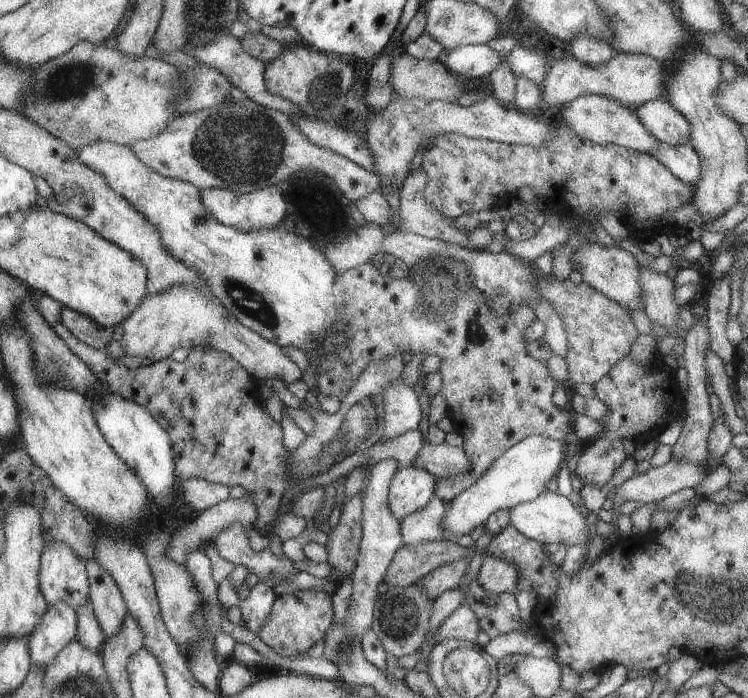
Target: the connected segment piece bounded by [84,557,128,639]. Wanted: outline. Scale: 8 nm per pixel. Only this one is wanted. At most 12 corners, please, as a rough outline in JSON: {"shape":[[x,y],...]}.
{"shape":[[85,560],[88,599],[105,639],[117,634],[127,604],[116,581]]}

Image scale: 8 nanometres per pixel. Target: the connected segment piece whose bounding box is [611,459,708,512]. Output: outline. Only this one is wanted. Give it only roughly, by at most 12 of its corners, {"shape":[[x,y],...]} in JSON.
{"shape":[[669,460],[631,475],[615,488],[612,512],[626,501],[660,501],[692,489],[704,465]]}

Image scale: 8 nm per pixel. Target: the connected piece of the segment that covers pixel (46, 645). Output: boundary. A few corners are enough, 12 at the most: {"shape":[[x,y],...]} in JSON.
{"shape":[[69,602],[51,604],[30,637],[32,662],[45,667],[78,638]]}

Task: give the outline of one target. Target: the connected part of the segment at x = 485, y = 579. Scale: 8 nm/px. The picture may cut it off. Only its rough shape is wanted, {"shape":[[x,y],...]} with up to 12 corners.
{"shape":[[484,556],[477,584],[493,594],[511,593],[519,570]]}

